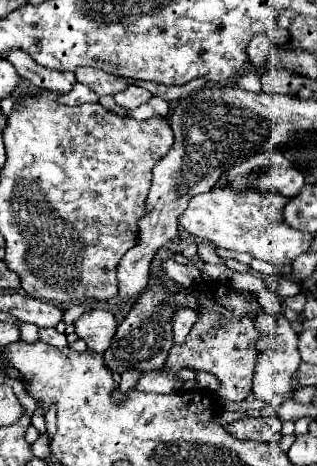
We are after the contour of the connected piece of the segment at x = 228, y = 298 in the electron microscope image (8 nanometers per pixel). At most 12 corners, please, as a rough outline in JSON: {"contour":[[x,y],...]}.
{"contour":[[228,282],[198,286],[198,320],[162,374],[134,390],[182,392],[204,370],[220,399],[252,392],[260,302]]}

